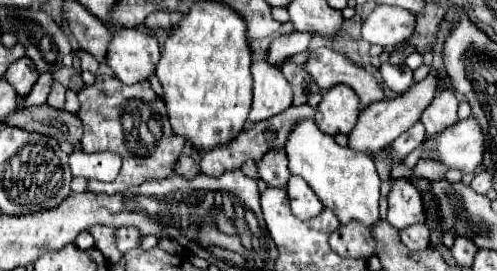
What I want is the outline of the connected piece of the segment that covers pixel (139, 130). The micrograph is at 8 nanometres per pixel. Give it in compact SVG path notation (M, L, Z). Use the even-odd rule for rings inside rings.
M111 77L109 81L101 79L101 83L87 85L81 89L79 101L81 101L79 117L85 121L85 137L81 141L83 153L113 151L119 153L123 159L123 167L115 181L111 183L87 181L89 191L111 195L111 193L125 191L137 183L143 183L145 179L161 179L173 173L173 163L183 151L185 139L173 135L173 129L169 127L169 119L165 115L165 105L161 97L157 97L149 81L141 81L129 87ZM101 91L107 95L107 101L101 109L97 109L93 105L93 99Z

